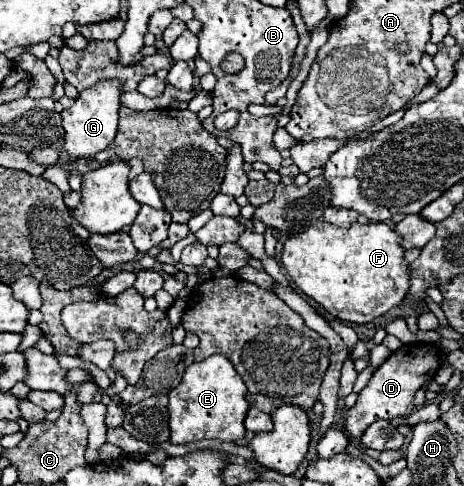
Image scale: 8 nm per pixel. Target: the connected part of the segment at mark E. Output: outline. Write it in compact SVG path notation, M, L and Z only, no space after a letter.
M214 354L202 362L194 362L186 368L184 380L170 390L170 442L188 444L202 438L236 442L246 434L244 418L248 408L244 380L226 356Z

